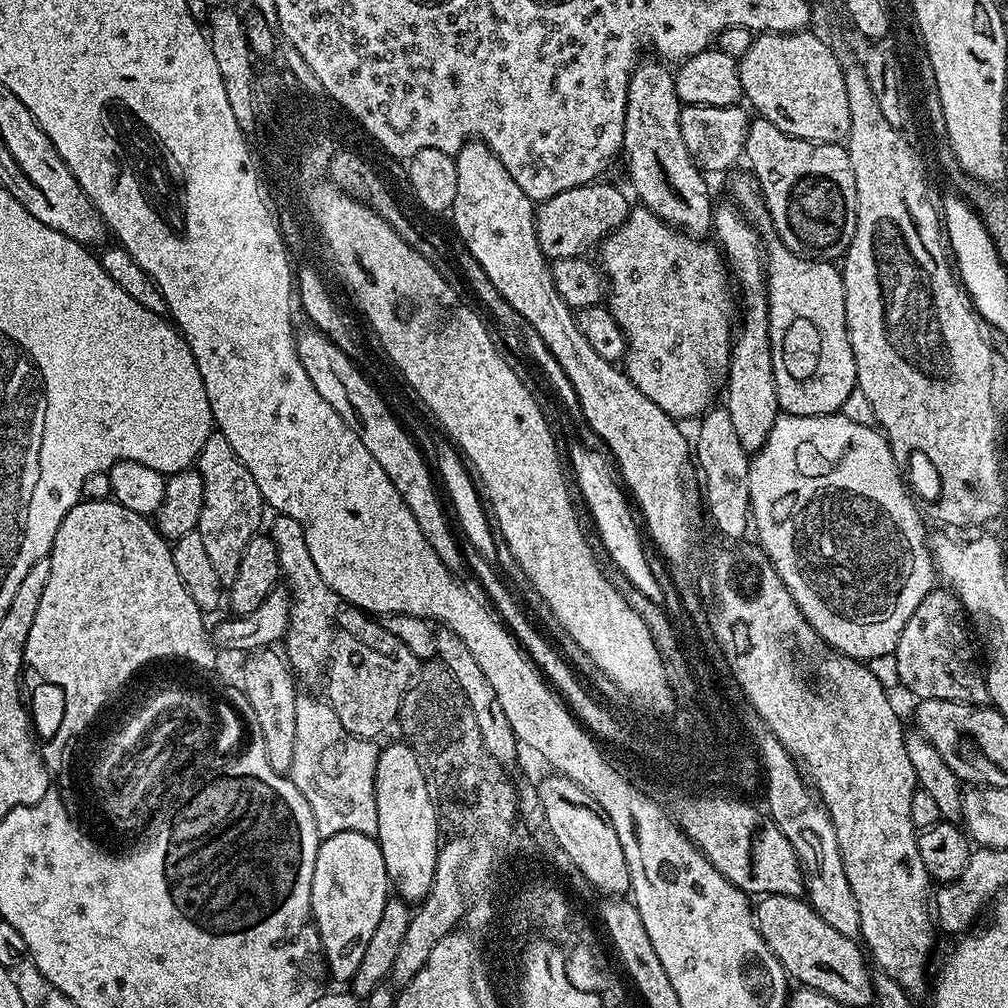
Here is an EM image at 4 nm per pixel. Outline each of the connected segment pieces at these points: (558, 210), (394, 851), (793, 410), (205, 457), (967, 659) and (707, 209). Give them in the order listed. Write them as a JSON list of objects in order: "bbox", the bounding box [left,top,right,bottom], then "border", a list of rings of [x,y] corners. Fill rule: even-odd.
[{"bbox":[536,182,630,261],"border":[[[593,182],[583,184],[570,190],[562,190],[562,194],[554,194],[554,198],[539,201],[536,208],[536,233],[538,246],[549,261],[571,256],[584,256],[595,249],[627,218],[630,203],[612,184]]]},{"bbox":[375,742,442,902],"border":[[[407,742],[383,745],[376,763],[376,805],[378,806],[378,830],[375,837],[380,841],[382,858],[386,858],[386,874],[395,895],[405,902],[419,902],[428,897],[434,882],[436,856],[440,853],[442,825],[436,814],[436,802],[430,791],[424,765]]]},{"bbox":[731,170,857,416],"border":[[[748,170],[739,172],[732,180],[731,199],[763,240],[768,285],[768,333],[780,411],[790,416],[839,413],[846,398],[857,389],[854,350],[846,326],[846,294],[841,269],[835,263],[809,260],[787,248],[772,227],[755,176]]]},{"bbox":[196,432,266,588],"border":[[[214,432],[200,451],[196,469],[201,474],[204,486],[204,505],[196,530],[217,571],[221,587],[229,588],[238,576],[238,566],[241,565],[246,546],[261,529],[262,514],[266,512],[265,502],[254,478],[219,432]]]},{"bbox":[895,587,988,705],"border":[[[933,587],[918,602],[918,610],[910,614],[900,632],[895,650],[900,684],[920,700],[961,700],[964,704],[987,705],[988,681],[981,665],[976,665],[971,639],[970,624],[959,600],[947,587]]]},{"bbox":[623,59,714,238],"border":[[[641,59],[637,63],[630,78],[628,101],[626,102],[626,122],[624,123],[623,155],[628,155],[628,176],[632,179],[632,188],[641,205],[658,214],[672,227],[692,238],[704,238],[713,231],[712,218],[714,203],[708,193],[705,173],[690,158],[690,150],[686,150],[686,142],[682,138],[680,125],[681,103],[676,93],[676,78],[673,69],[659,59]]]}]

